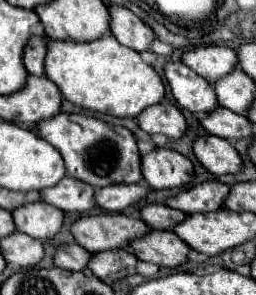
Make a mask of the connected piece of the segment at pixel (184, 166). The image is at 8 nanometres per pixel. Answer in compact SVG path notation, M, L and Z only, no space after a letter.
M153 149L141 155L141 173L151 189L175 189L193 181L193 163L177 151Z

